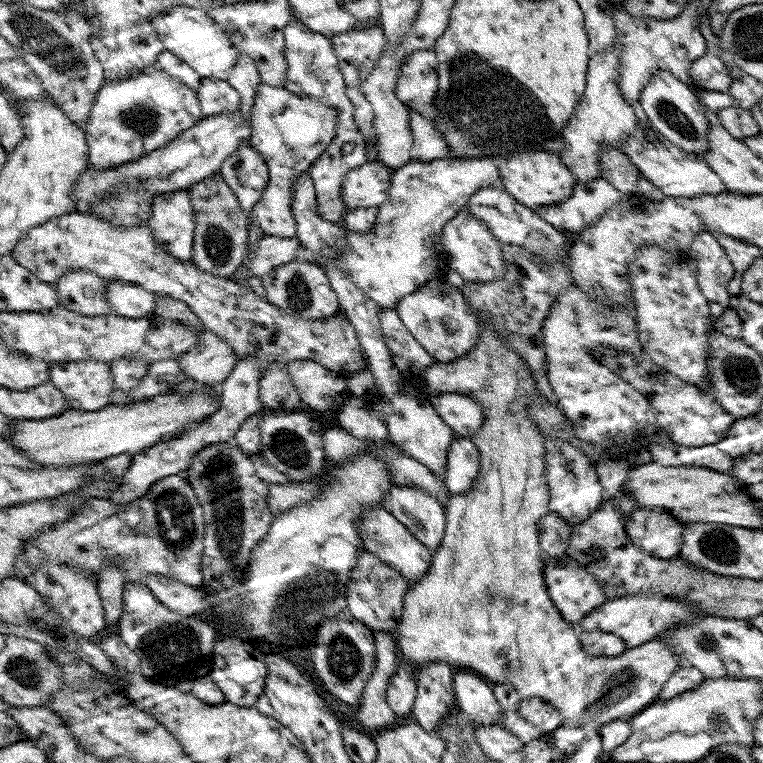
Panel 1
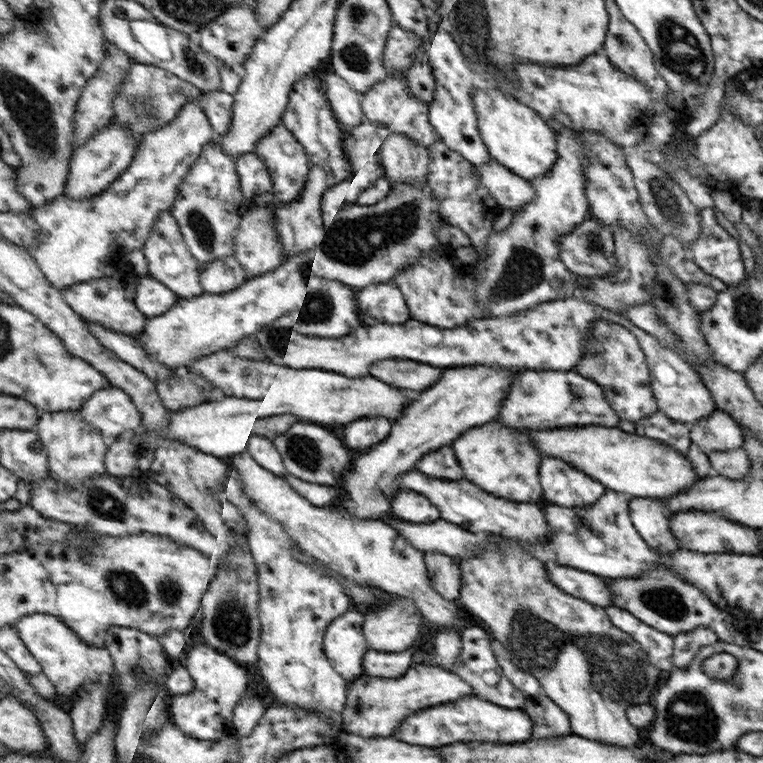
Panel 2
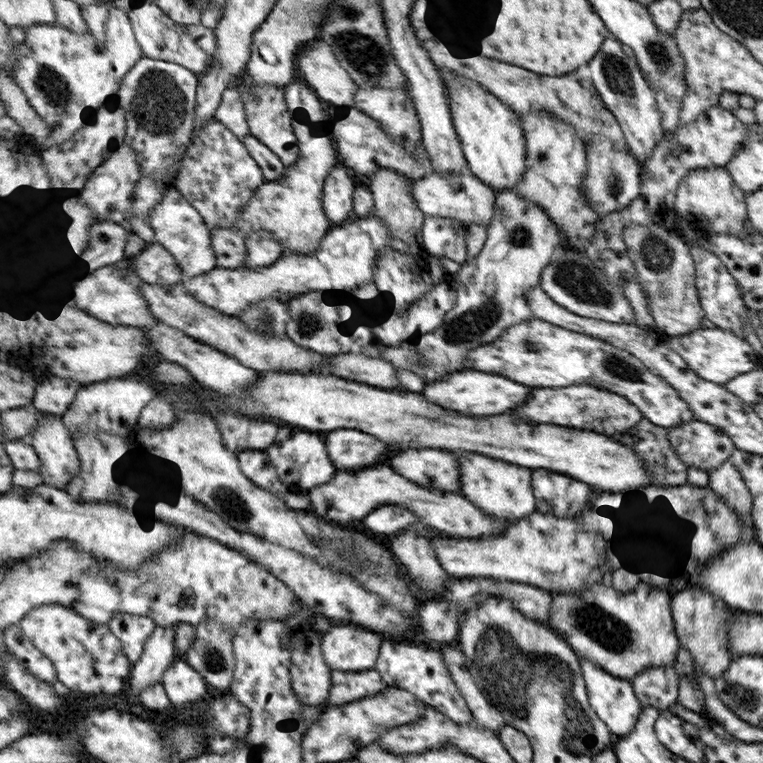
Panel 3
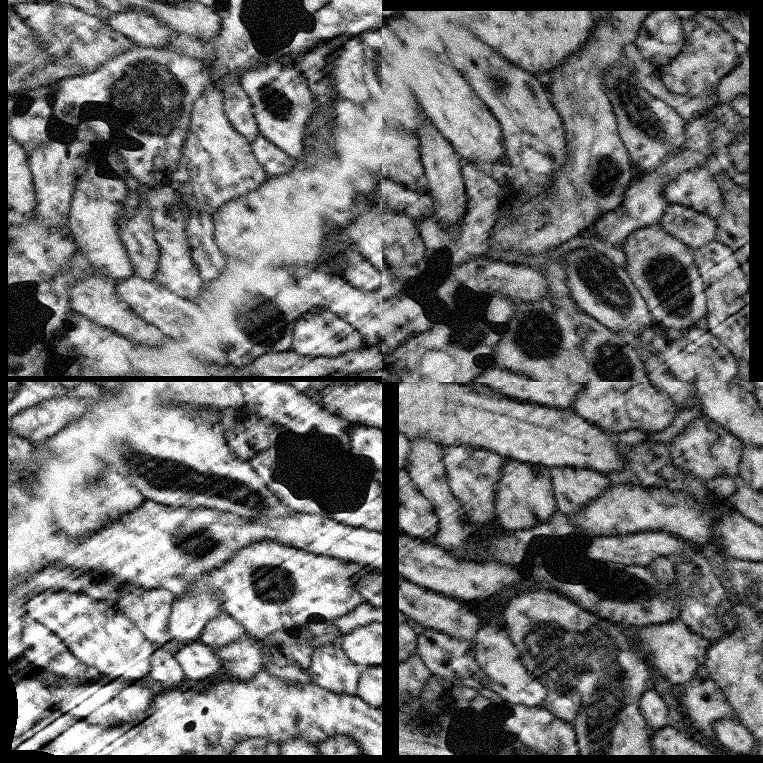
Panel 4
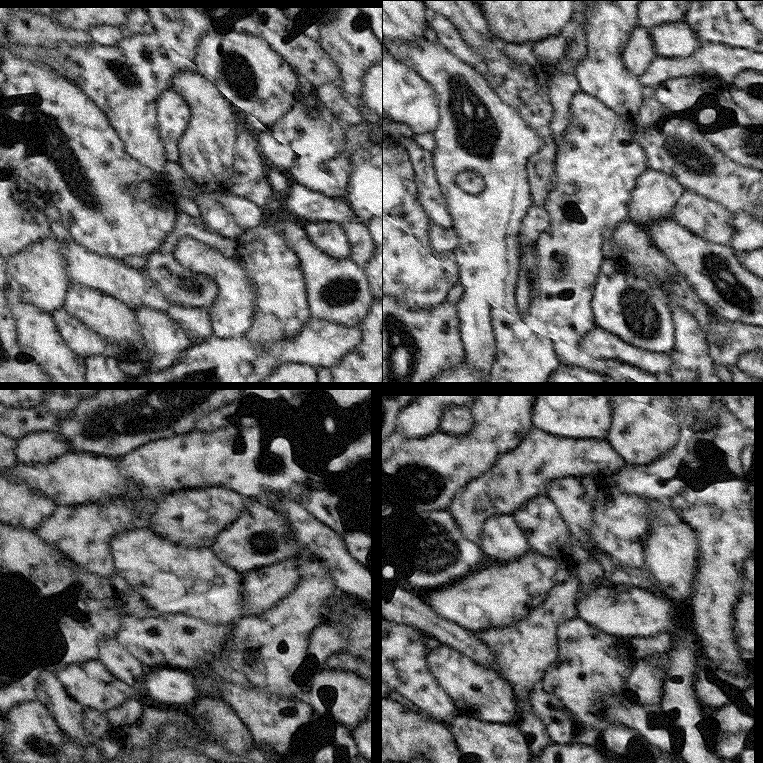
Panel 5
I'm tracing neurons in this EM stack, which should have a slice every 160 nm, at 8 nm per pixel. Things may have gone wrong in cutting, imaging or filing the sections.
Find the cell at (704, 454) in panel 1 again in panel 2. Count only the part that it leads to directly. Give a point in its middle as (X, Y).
(734, 464)

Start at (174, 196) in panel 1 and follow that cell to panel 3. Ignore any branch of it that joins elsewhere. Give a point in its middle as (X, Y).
(181, 228)

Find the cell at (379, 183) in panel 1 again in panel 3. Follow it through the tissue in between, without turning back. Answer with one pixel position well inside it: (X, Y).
(339, 197)

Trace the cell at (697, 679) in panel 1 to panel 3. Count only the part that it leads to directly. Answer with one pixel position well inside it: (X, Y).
(658, 689)

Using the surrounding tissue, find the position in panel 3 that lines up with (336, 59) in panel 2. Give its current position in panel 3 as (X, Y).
(326, 43)

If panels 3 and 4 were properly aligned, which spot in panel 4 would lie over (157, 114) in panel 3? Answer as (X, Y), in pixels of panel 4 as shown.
(149, 104)

